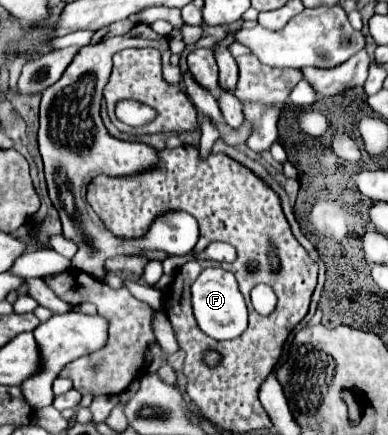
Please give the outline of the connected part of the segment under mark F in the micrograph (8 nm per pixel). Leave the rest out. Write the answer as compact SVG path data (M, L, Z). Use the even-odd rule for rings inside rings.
M210 267L200 273L192 285L192 307L200 329L214 339L238 337L248 325L248 309L234 275L222 267Z

